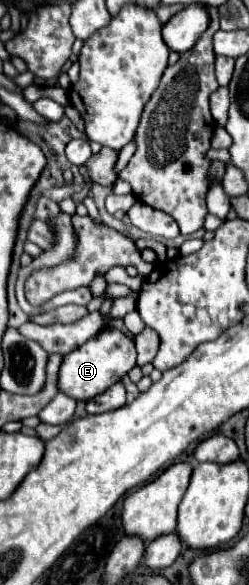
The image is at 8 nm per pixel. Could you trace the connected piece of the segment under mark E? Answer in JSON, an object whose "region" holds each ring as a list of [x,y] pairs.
{"region":[[[107,327],[99,335],[83,343],[79,349],[63,357],[63,363],[59,367],[59,381],[57,381],[59,391],[77,401],[89,401],[99,393],[103,393],[107,387],[111,387],[113,383],[121,381],[121,377],[129,373],[131,367],[135,365],[135,359],[137,359],[137,351],[133,339],[123,335],[119,329]]]}

